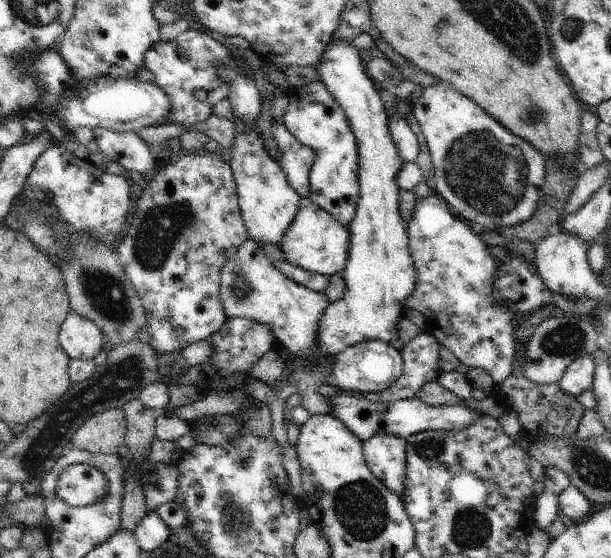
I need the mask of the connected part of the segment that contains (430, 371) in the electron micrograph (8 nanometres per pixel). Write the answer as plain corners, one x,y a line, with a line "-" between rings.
427,331
413,338
406,346
399,348
404,361
402,374
399,376
399,379
386,390
364,394
365,399
374,403
393,403
397,400
409,400
409,394
421,390
429,382
437,381
438,377
443,373
441,362
439,362
439,350
442,347
436,340
436,337

